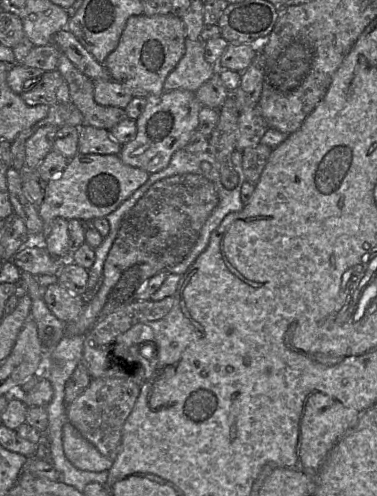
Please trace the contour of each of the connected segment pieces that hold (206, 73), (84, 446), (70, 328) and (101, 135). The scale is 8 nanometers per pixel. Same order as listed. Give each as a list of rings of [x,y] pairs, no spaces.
[[[200,39],[185,41],[185,53],[166,77],[164,92],[188,90],[195,92],[217,71],[217,65],[208,63],[204,56],[204,42]]]
[[[70,422],[63,426],[62,443],[66,458],[79,470],[108,472],[113,465],[113,460],[104,457]]]
[[[187,173],[156,181],[126,213],[103,266],[100,286],[94,297],[86,302],[81,314],[65,323],[64,336],[84,336],[94,325],[113,311],[137,301],[146,282],[161,271],[182,261],[195,244],[202,226],[216,207],[218,195],[214,184],[202,175]]]
[[[89,125],[79,128],[78,153],[119,155],[122,145],[116,142],[106,129]]]

